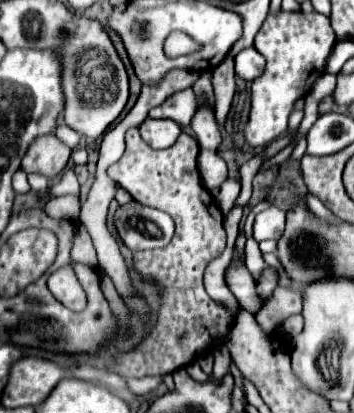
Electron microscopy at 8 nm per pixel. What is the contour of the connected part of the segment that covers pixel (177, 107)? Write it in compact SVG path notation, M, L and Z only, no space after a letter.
M186 88L182 92L178 92L178 94L174 94L170 100L166 100L162 106L152 108L150 116L152 118L172 118L180 126L186 126L186 124L190 124L196 109L194 92L190 88Z

